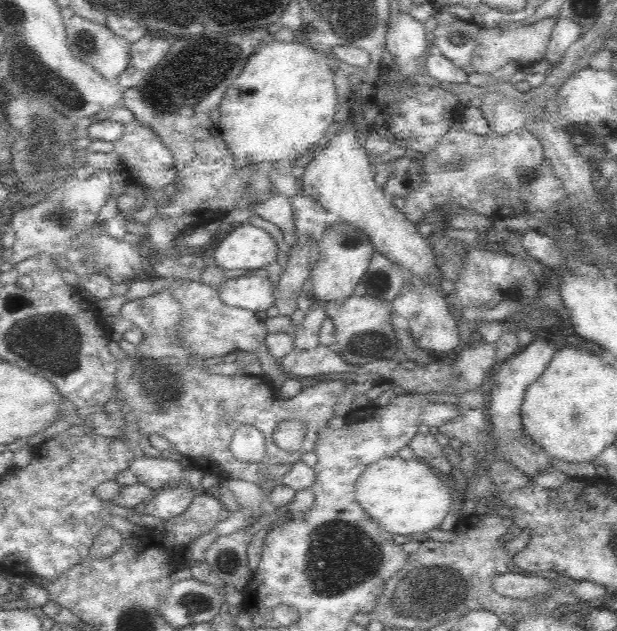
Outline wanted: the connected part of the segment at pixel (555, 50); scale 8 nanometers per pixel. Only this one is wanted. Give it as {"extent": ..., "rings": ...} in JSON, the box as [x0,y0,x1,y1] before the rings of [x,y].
{"extent":[544,16,585,65],"rings":[[[557,16],[544,60],[548,61],[550,65],[558,63],[563,59],[568,47],[580,39],[584,32],[585,28],[579,23]]]}

